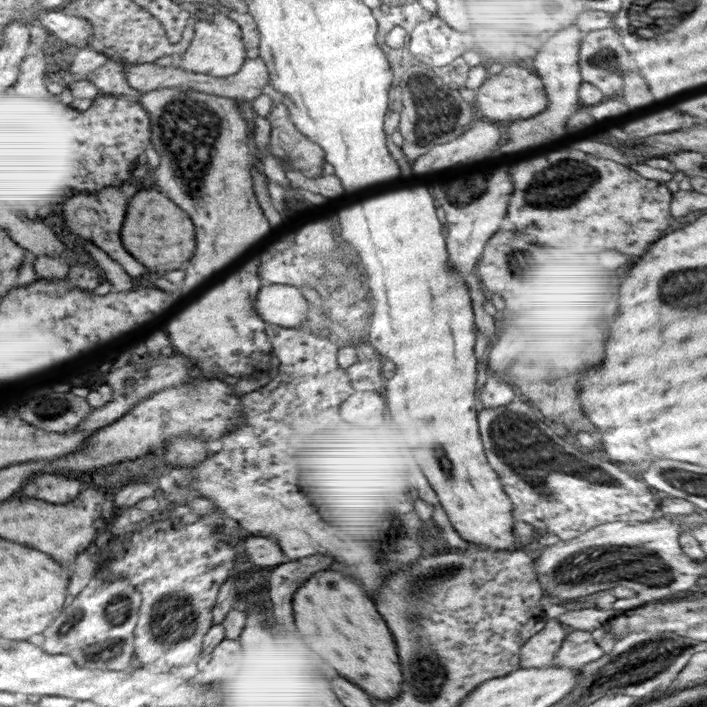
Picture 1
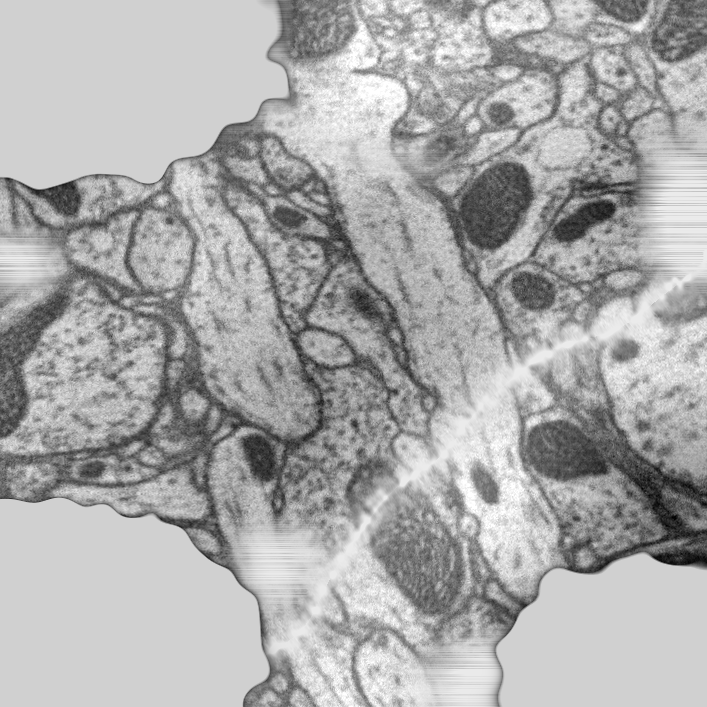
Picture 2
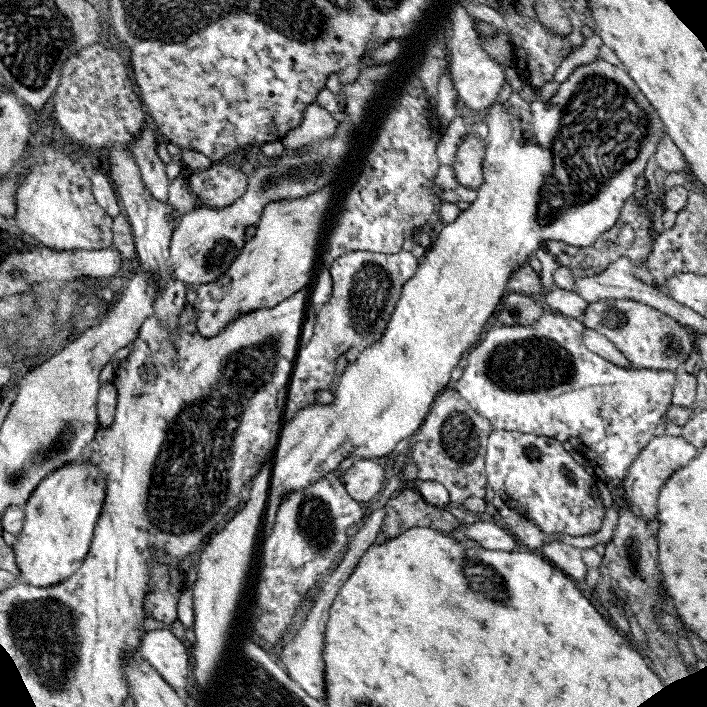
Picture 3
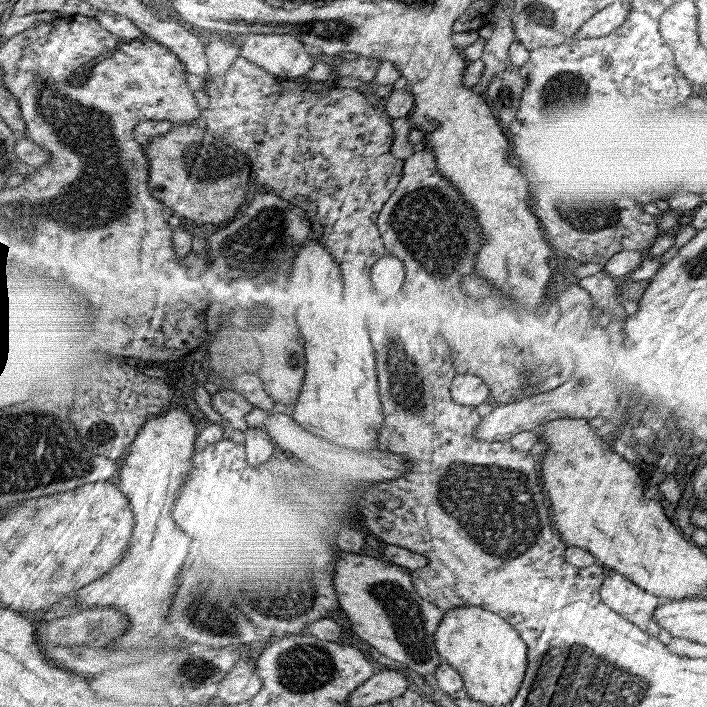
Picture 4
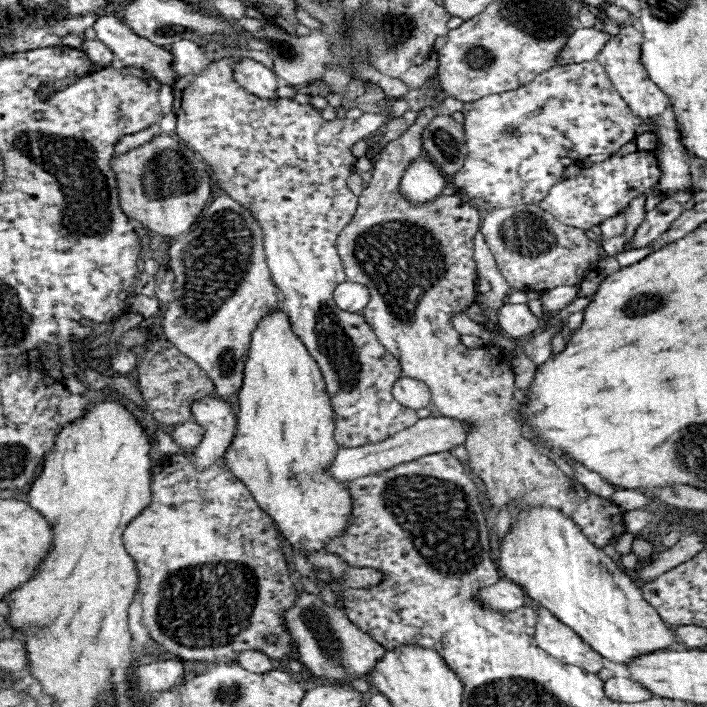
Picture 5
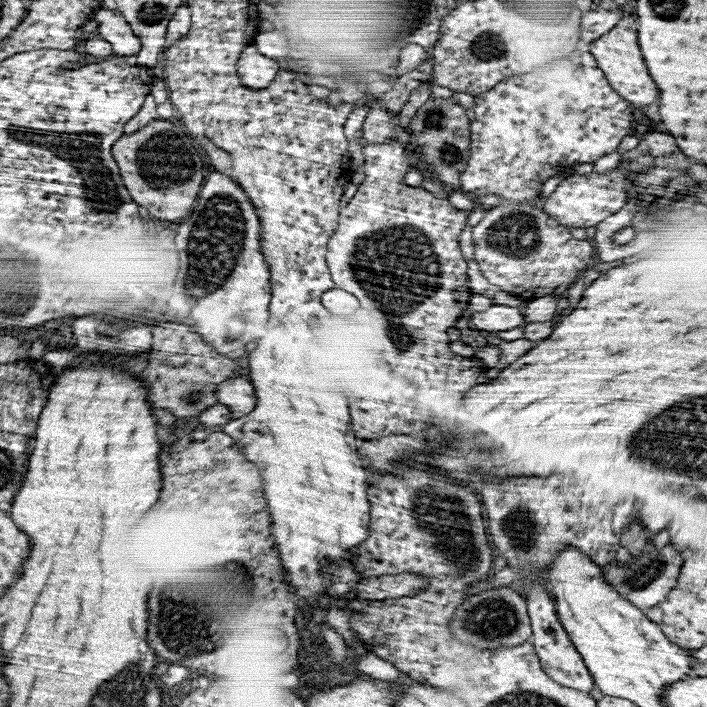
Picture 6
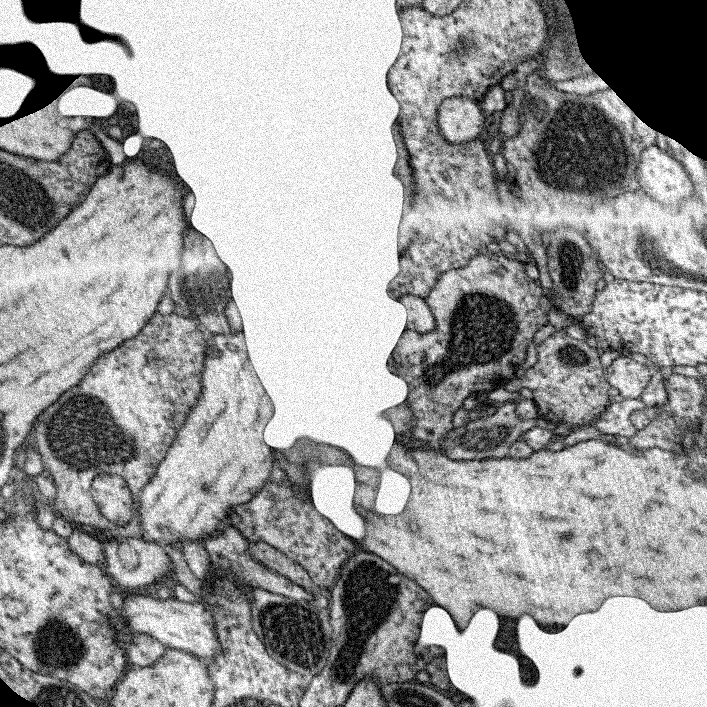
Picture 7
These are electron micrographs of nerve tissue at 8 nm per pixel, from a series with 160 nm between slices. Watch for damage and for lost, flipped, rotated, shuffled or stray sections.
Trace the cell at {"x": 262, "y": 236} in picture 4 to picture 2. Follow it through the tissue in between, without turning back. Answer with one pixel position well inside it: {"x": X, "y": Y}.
{"x": 323, "y": 663}

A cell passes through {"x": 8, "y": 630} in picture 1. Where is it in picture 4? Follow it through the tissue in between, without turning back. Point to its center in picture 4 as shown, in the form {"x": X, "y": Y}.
{"x": 51, "y": 551}

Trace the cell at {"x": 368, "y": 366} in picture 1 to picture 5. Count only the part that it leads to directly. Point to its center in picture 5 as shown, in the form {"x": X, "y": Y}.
{"x": 417, "y": 260}

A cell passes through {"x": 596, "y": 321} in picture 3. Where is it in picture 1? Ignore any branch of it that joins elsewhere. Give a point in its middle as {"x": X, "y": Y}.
{"x": 519, "y": 93}

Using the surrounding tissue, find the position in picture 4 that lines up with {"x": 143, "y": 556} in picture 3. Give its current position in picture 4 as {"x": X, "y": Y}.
{"x": 532, "y": 576}

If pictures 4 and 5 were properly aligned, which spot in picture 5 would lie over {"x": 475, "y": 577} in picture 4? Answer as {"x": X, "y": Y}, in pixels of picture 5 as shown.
{"x": 410, "y": 598}

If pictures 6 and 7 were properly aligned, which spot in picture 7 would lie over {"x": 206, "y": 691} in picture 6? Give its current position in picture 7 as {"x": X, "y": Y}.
{"x": 36, "y": 499}

